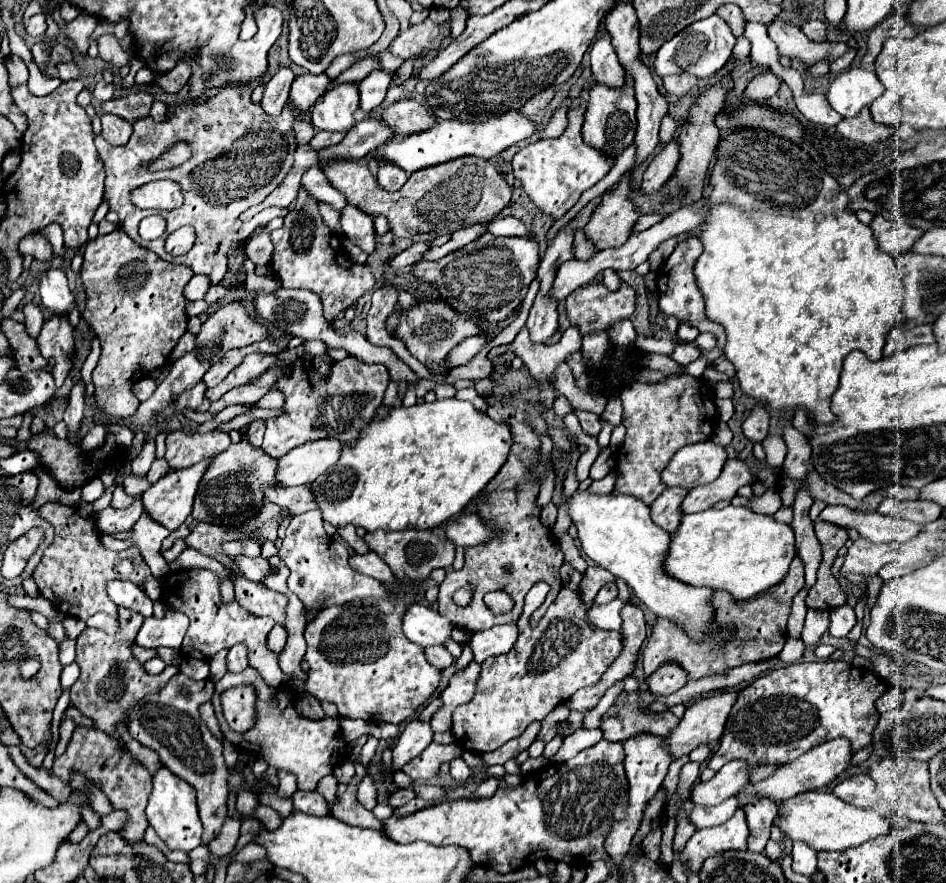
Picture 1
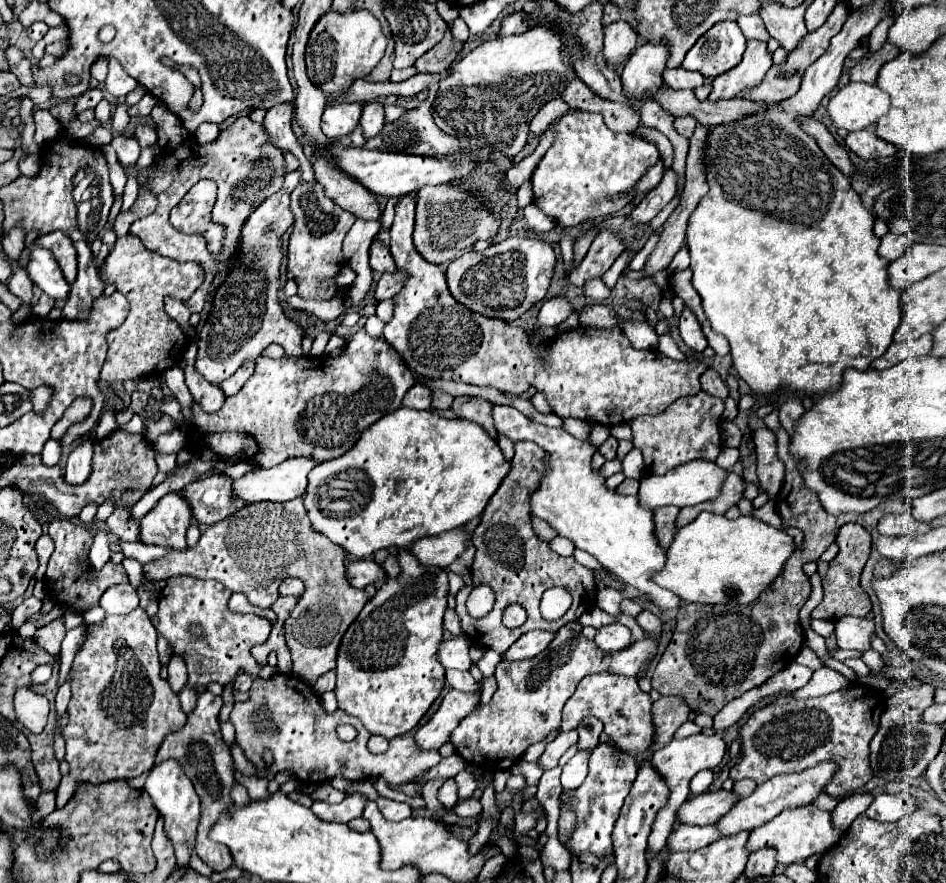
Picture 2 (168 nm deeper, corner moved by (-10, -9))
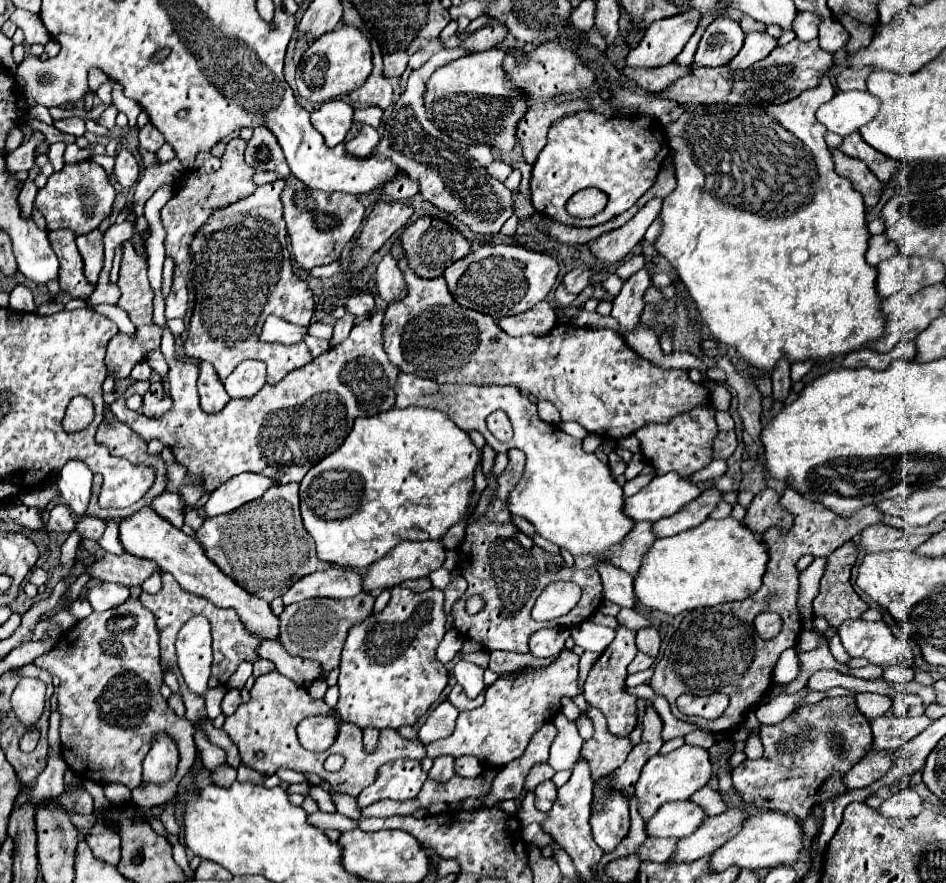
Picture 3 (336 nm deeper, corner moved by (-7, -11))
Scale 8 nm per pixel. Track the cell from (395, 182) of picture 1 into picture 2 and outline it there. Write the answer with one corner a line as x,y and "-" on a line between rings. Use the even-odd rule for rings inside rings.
401,197
395,207
395,221
389,229
391,233
391,255
397,263
397,269
407,273
403,289
393,297
395,309
389,323
385,323
383,337
385,341
403,357
405,365
415,373
429,379
451,379
469,385
495,387
501,393
521,395
529,387
545,393
555,415
567,419
577,417
583,421
595,421
599,425
621,425
629,423
639,415
659,415
679,397
695,395
701,391
699,377
707,369
701,361
673,361
659,351
643,351
635,349
627,337
623,337
621,329
599,329
599,327
577,327
559,333
551,339
545,353
531,347
529,333
523,327
515,327
507,321
483,317
479,313
471,313
467,307
459,305
445,281
445,271
437,265
429,265
413,245
413,221
415,221
415,197

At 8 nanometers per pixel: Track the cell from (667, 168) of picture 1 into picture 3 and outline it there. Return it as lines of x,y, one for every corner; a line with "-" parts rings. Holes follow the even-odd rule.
660,197
648,201
626,225
598,237
592,243
592,253
608,263
620,261
638,241
642,241
650,223
660,215
660,209
662,209

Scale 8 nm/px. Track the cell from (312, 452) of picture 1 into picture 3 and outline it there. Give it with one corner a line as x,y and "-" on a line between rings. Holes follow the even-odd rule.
242,473
226,483
222,483
216,491
210,493
210,499
204,505
206,517
230,513
244,503
250,503
254,499
260,499
270,487
276,487
278,483
262,473

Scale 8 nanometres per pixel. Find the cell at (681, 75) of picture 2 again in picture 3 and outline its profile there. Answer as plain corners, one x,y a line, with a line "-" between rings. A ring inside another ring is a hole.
674,61
670,65
656,67
656,69
628,69
628,67
624,67
622,71
628,75
628,79
634,79
646,91
660,93
660,91
668,89
672,83
676,83
680,77
686,77
692,71
692,67
680,65

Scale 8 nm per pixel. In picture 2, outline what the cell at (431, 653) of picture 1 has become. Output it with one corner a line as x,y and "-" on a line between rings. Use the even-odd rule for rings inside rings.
449,669
445,673
445,679
447,683
457,689
457,691
463,691
463,693
471,693
477,689
477,681
471,677
471,673
465,673
465,671
457,671
457,669

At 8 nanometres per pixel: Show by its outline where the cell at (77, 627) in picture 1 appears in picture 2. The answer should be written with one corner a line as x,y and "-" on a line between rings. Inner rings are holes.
75,627
71,629
65,639
63,639
63,645
61,645
61,665
59,665
59,687
65,683
69,671
71,671
71,663
73,663
73,657
75,653
79,651
81,647
81,641
85,641
85,627

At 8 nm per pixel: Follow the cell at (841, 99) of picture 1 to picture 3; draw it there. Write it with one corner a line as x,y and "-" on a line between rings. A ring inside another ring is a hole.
838,91
828,103
824,103
816,117
828,131
842,137
858,131
862,125
870,123
880,111
880,99
868,91

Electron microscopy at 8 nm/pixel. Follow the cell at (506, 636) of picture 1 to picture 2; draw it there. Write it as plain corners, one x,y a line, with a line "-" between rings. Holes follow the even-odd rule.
531,631
531,633
525,633
525,635
521,635
515,641
515,645
511,645
511,649
505,653
503,659
511,659
511,661
531,659
537,653
541,653
543,649
547,649
551,639
555,639
555,633
551,633
551,631

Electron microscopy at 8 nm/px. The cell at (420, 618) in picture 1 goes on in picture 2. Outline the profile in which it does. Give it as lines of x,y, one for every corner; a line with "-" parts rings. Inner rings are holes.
463,635
445,639
439,649
439,661
443,663
445,669
459,669
459,671
469,671
473,661
469,657
469,639

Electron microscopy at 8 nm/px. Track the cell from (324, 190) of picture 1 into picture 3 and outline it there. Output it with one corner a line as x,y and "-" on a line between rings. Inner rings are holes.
256,127
246,147
246,159
256,171
276,171
282,179
292,177
276,135
268,127

